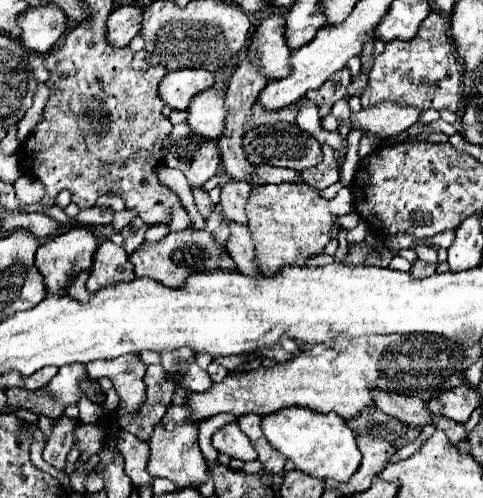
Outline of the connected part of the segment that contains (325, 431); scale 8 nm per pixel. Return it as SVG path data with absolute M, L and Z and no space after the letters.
M287 407L285 411L265 415L263 431L269 443L287 459L291 459L299 471L317 479L349 481L361 465L361 453L355 443L355 433L337 413L317 415L317 411L305 411L305 407Z

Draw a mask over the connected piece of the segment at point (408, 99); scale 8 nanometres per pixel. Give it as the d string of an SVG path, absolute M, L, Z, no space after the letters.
M433 11L413 39L389 41L385 51L375 57L373 69L369 71L369 87L361 95L361 103L367 107L381 101L397 101L421 109L449 109L457 113L461 107L461 77L463 67L449 37L447 19Z

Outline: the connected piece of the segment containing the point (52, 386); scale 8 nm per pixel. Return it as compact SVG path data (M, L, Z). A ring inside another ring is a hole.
M81 363L65 365L59 369L59 373L51 379L49 385L37 391L29 391L21 387L7 389L7 399L9 399L7 403L21 409L29 409L37 415L57 419L63 415L67 405L77 405L81 397L87 397L87 393L81 389L81 383L97 385L97 381L89 379L85 365Z

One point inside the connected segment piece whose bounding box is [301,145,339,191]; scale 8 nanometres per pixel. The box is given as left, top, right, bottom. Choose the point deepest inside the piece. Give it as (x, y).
(325, 174)

